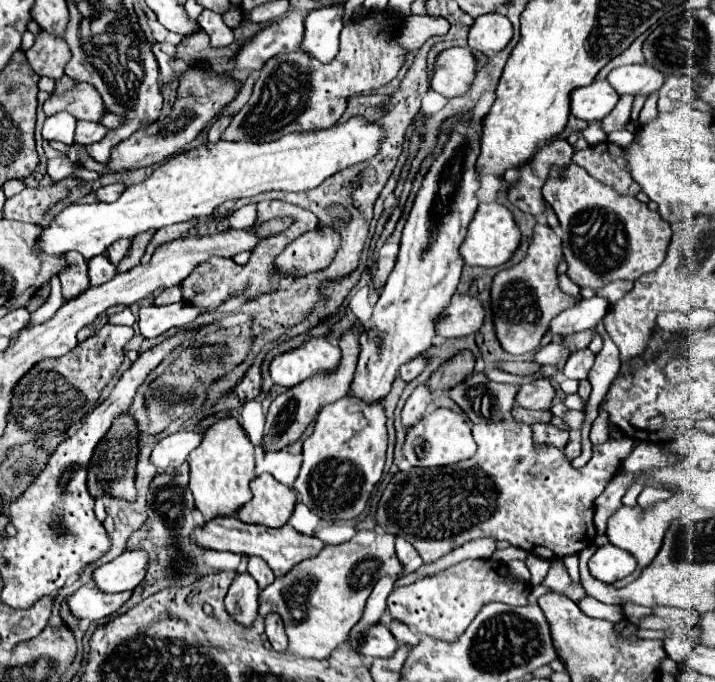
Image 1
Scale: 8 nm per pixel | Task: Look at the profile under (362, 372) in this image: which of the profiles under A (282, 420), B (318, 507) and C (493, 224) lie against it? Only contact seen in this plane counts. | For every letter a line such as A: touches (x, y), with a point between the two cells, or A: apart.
A: touches (356, 361)
B: touches (363, 400)
C: touches (470, 221)

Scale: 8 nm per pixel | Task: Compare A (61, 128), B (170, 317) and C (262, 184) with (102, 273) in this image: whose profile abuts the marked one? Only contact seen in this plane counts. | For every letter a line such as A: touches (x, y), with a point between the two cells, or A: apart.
A: apart
B: apart
C: touches (96, 255)

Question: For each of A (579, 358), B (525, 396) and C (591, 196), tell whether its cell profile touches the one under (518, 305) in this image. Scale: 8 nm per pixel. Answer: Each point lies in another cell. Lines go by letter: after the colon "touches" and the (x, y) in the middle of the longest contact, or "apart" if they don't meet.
A: apart
B: apart
C: touches (561, 245)

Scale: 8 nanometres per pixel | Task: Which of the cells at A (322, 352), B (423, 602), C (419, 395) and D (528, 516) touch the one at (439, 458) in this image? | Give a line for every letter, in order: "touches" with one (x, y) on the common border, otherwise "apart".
A: apart
B: apart
C: touches (417, 422)
D: touches (452, 463)

